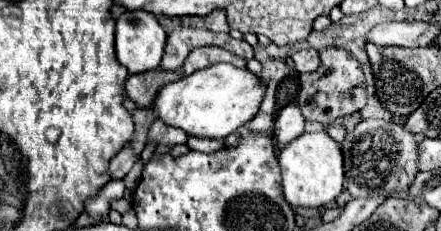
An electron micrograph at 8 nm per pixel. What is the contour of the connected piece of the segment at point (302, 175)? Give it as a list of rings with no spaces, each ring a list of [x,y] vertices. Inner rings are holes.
[[[304,132],[278,152],[282,194],[292,208],[328,206],[344,188],[344,164],[340,146],[326,132]]]

